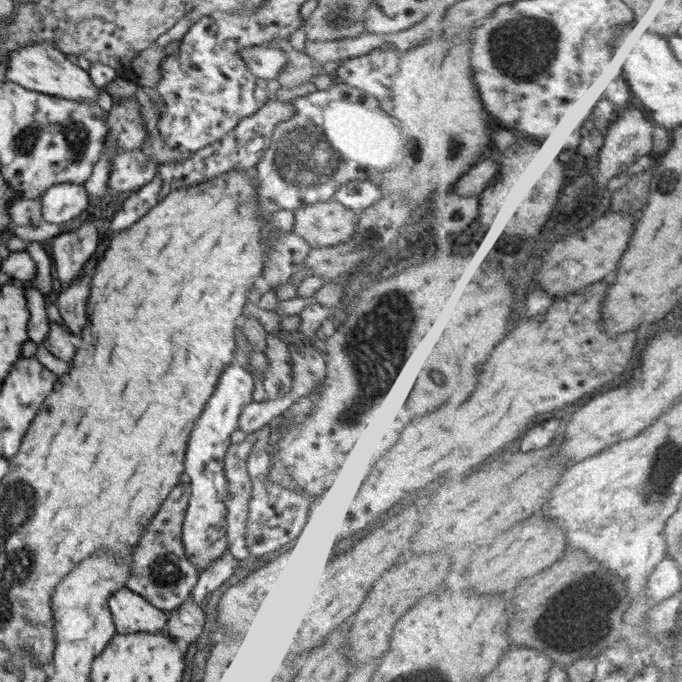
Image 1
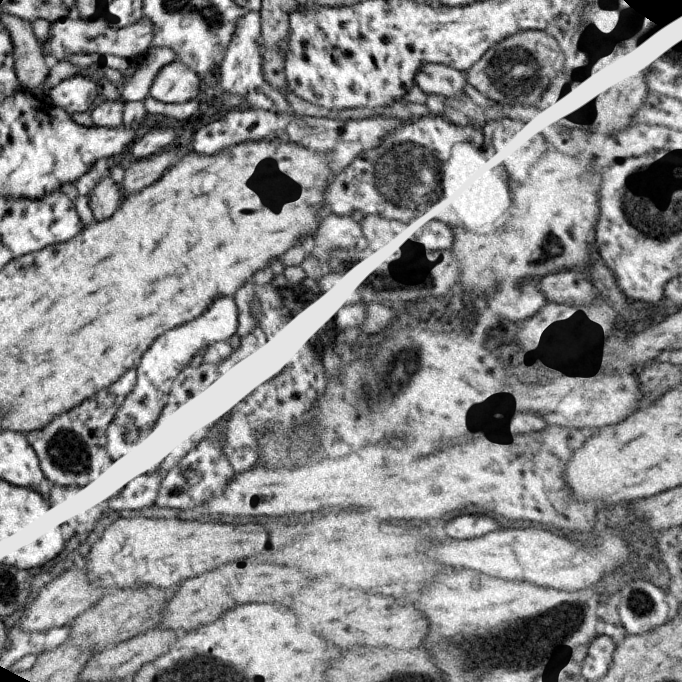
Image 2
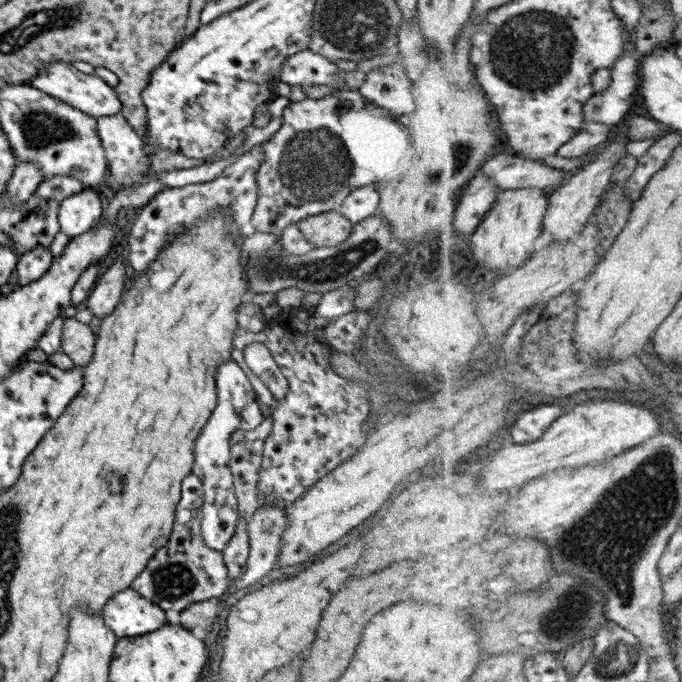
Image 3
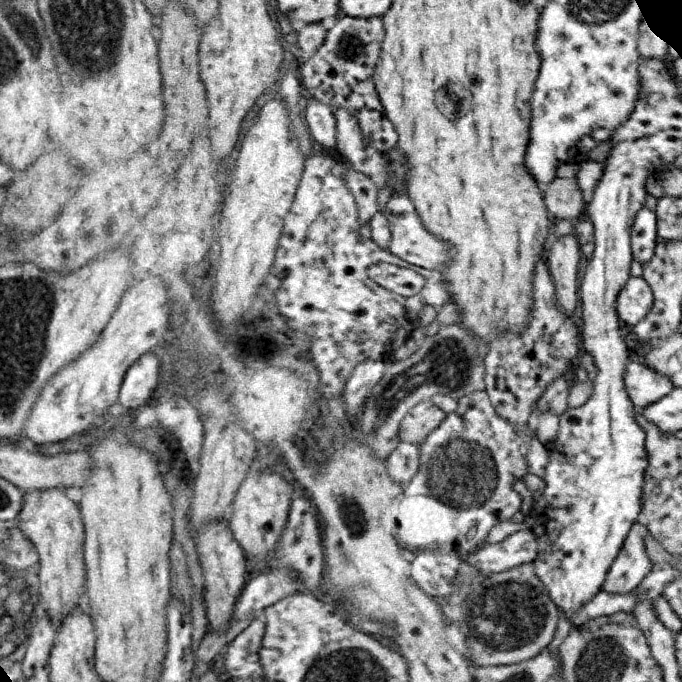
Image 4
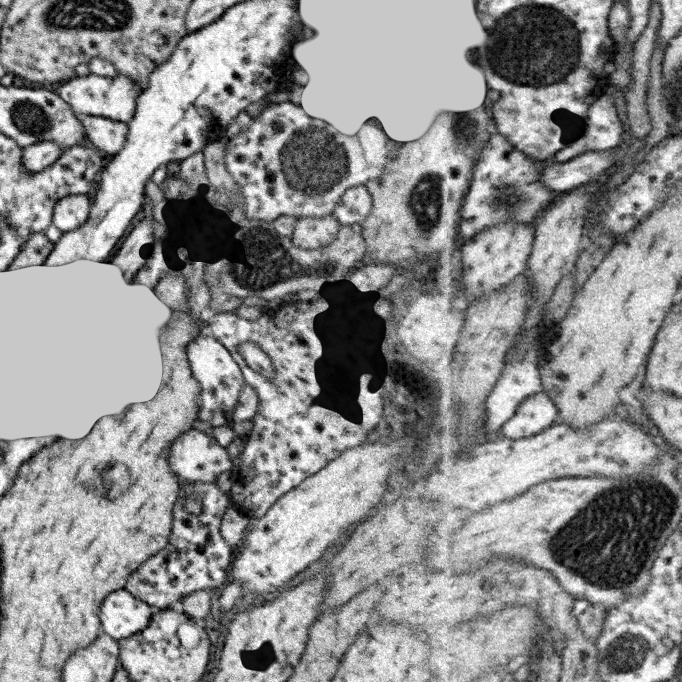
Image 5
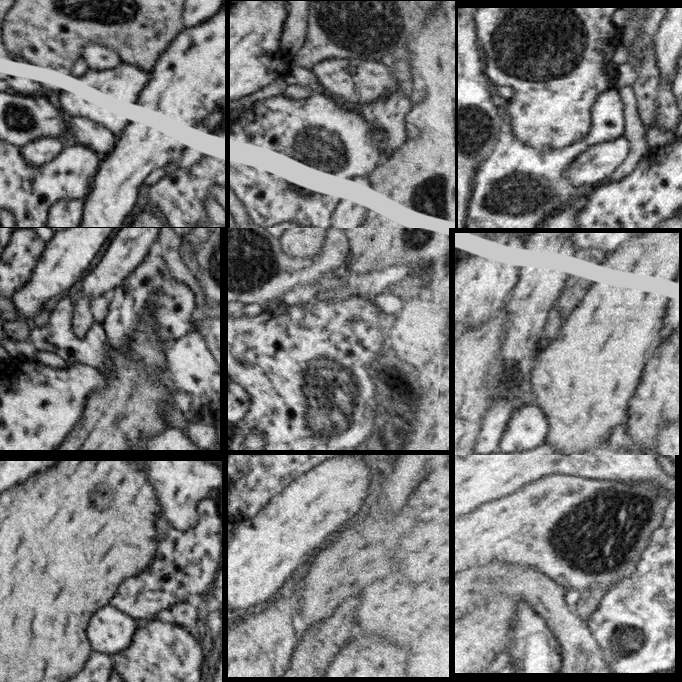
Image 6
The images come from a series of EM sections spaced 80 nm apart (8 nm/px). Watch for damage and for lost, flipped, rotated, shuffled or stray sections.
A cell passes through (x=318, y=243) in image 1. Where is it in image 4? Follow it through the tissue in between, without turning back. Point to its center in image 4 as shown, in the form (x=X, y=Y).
(x=416, y=423)

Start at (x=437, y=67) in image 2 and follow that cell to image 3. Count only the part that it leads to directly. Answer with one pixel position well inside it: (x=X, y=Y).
(x=305, y=68)

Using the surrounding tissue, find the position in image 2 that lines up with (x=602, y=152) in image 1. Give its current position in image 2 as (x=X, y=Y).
(x=668, y=319)

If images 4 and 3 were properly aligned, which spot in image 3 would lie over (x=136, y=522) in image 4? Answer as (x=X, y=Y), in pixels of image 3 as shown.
(x=612, y=304)

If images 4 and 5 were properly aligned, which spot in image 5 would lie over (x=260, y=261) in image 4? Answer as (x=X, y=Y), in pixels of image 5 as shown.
(x=364, y=452)

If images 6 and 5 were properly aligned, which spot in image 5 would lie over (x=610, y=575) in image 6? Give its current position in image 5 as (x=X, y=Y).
(x=618, y=583)

